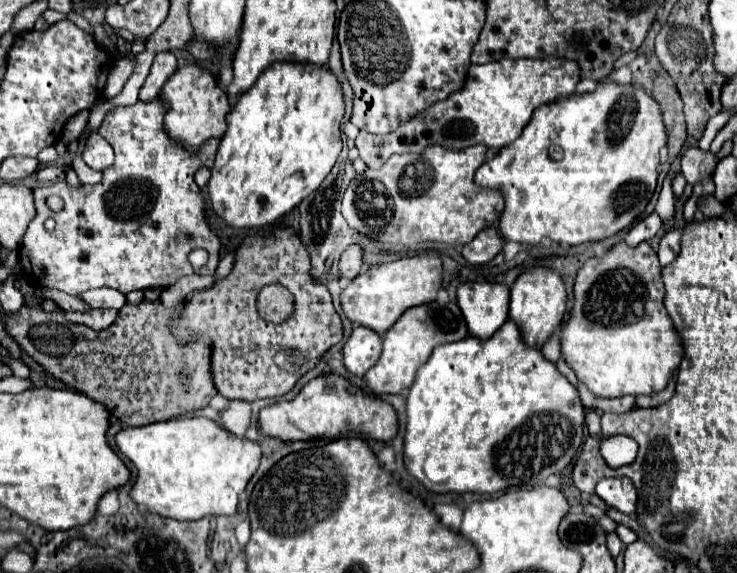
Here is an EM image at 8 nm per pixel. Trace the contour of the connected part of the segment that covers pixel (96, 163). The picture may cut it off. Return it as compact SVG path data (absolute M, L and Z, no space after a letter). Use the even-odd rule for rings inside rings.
M99 131L89 133L83 147L83 161L95 171L103 171L113 163L113 149L107 139L99 135Z

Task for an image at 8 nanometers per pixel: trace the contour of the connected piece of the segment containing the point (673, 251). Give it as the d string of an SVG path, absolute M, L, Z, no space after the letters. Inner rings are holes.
M675 229L675 231L665 233L665 237L661 239L659 251L657 251L661 267L667 267L679 255L679 251L681 251L681 235L683 235L683 229Z

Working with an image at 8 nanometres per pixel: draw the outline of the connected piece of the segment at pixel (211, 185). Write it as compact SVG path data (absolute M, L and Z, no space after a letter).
M273 63L271 69L259 75L259 83L239 97L227 115L227 133L219 143L207 183L213 213L231 229L261 229L297 207L311 191L319 189L341 153L339 125L343 111L343 93L327 67L311 63Z

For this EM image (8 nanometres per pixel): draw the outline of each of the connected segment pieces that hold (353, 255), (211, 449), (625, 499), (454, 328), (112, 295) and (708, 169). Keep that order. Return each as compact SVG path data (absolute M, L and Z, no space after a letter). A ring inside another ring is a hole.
M349 245L343 255L341 255L341 261L339 261L339 273L341 277L345 279L355 279L363 267L363 261L361 261L361 247L359 245Z
M181 417L145 427L127 427L115 435L115 443L119 451L137 467L137 479L129 493L131 499L149 513L177 521L197 521L205 515L233 515L237 511L239 493L257 471L261 459L257 443L227 433L207 417Z
M611 477L611 479L601 479L597 483L595 493L609 505L615 507L621 513L635 513L635 503L637 503L637 493L633 483L627 477Z
M427 303L427 305L417 305L407 309L399 317L399 321L383 335L383 353L379 361L363 377L367 389L377 397L387 393L391 395L399 395L401 391L405 393L411 387L417 369L429 359L431 351L437 345L461 341L467 335L469 335L467 325L457 303L447 303L447 305Z
M101 287L101 289L83 293L83 301L87 301L91 307L97 307L97 309L117 309L119 311L125 305L125 295L115 289Z
M687 145L681 157L681 171L689 185L697 185L715 173L717 155L713 151L703 151L697 145Z

